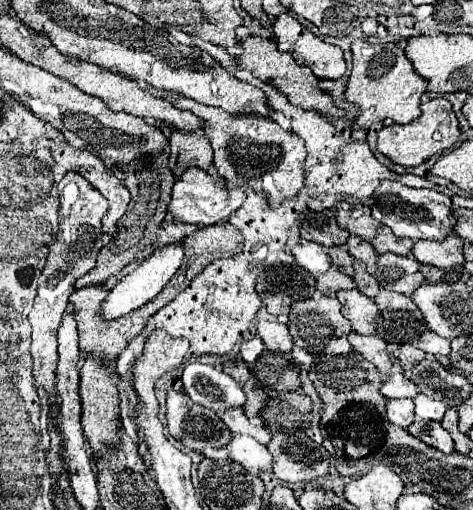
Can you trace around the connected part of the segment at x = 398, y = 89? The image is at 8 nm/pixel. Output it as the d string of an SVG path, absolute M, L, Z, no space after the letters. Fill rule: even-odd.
M353 41L353 69L345 85L343 99L359 107L359 111L373 111L371 121L385 121L391 119L393 123L411 123L421 115L421 95L427 89L427 81L415 75L411 61L405 57L403 49L395 43L367 43L367 41Z

